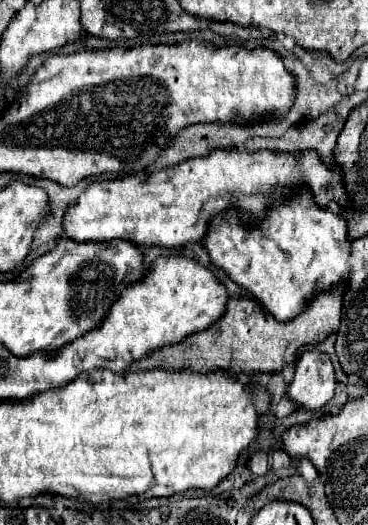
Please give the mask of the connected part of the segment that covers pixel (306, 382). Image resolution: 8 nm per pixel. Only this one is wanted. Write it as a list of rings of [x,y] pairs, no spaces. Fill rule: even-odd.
[[[303,351],[297,359],[293,383],[289,385],[289,397],[303,409],[321,409],[327,405],[337,387],[337,377],[331,359],[321,351]]]

